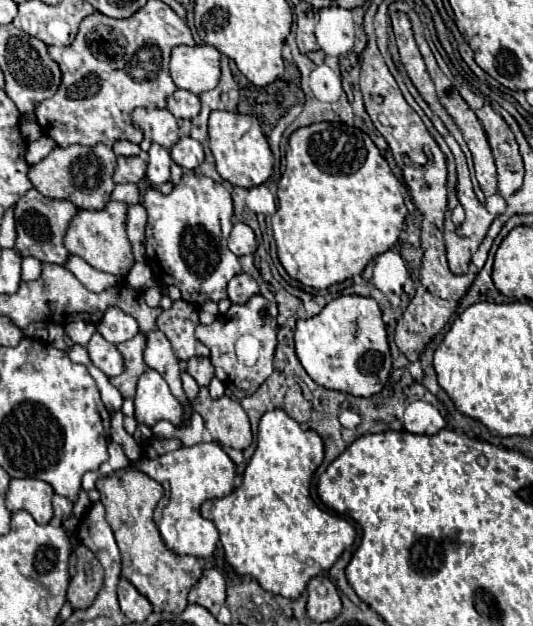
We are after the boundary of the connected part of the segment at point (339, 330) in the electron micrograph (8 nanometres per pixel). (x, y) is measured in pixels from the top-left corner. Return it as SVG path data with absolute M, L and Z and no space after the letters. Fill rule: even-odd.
M339 296L331 300L317 316L297 320L295 350L307 374L319 386L329 390L367 398L377 394L389 378L391 354L387 332L381 320L381 310L373 298Z

